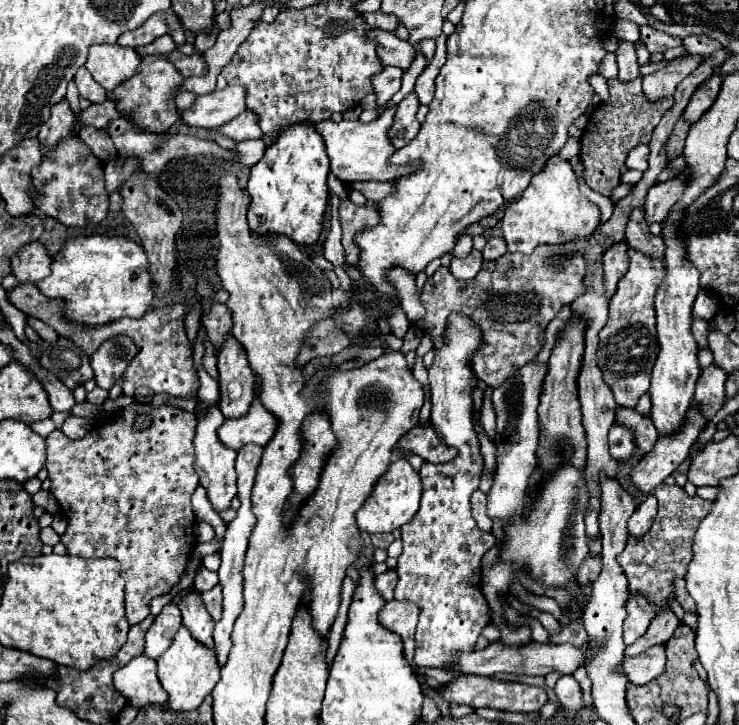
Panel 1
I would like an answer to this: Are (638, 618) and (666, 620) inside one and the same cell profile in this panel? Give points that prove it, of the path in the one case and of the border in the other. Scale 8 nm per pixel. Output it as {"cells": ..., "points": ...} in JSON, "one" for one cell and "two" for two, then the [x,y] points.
{"cells":"two","points":[[626,646],[636,643],[639,640],[639,637],[642,637],[647,632],[647,629],[649,628],[651,621],[656,617],[657,613]]}

